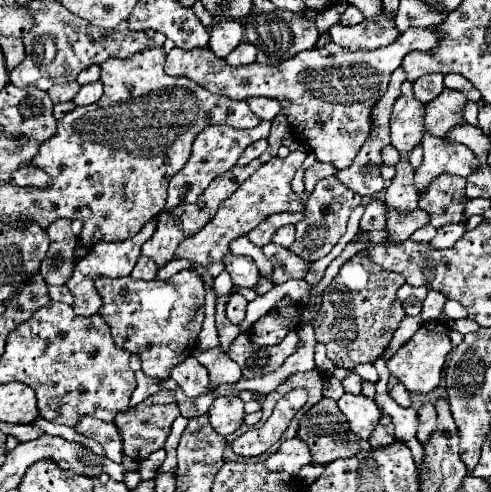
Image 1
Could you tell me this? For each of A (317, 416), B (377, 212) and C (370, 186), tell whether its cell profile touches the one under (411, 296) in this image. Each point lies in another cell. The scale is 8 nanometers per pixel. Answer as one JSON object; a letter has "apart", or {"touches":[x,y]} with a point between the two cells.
{"A":"apart","B":"apart","C":"apart"}

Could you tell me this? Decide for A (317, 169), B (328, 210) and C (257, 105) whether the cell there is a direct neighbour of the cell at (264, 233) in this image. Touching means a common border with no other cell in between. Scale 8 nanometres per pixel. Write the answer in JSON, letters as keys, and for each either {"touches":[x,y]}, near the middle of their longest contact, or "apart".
{"A":"apart","B":{"touches":[303,218]},"C":"apart"}

